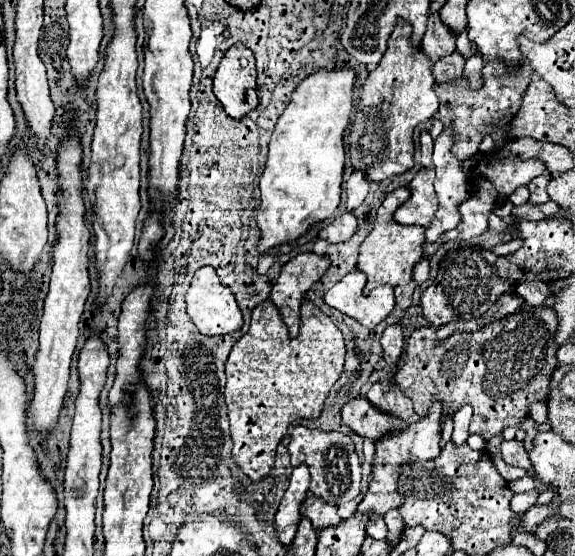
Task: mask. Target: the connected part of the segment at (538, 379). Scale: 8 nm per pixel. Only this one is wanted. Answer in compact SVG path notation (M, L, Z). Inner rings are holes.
M525 305L517 313L485 325L485 329L473 333L455 331L443 341L435 339L435 325L425 325L407 339L393 379L411 397L419 417L429 411L433 399L443 403L443 415L455 413L461 405L469 403L473 407L469 431L489 441L503 427L525 421L529 403L547 401L549 377L557 367L557 325L557 311L547 305Z

